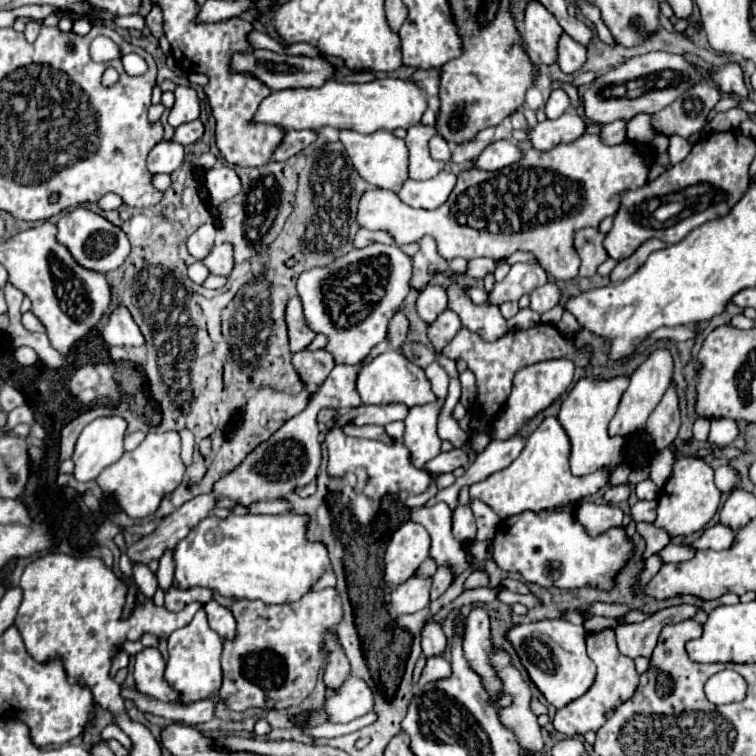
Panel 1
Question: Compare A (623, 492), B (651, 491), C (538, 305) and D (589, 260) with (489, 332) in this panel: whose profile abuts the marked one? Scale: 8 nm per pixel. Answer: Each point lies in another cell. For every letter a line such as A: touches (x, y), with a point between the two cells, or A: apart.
A: apart
B: apart
C: apart
D: apart

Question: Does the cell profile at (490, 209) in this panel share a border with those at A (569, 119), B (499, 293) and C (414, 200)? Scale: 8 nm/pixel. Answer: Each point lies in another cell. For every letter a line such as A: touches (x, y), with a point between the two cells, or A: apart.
A: touches (557, 144)
B: touches (542, 268)
C: touches (429, 209)

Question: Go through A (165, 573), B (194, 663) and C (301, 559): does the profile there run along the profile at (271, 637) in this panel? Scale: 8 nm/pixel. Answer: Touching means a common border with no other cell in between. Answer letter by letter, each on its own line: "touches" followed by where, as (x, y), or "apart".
A: apart
B: touches (220, 666)
C: touches (272, 603)

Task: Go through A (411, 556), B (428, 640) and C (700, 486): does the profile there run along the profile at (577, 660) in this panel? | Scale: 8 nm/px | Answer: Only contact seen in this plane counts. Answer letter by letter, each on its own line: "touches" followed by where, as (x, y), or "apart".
A: apart
B: apart
C: apart

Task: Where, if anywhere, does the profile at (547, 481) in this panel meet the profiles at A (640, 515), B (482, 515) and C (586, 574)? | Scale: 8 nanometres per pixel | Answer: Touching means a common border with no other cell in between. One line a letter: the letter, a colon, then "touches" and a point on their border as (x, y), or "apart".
A: apart
B: touches (484, 503)
C: touches (539, 511)

